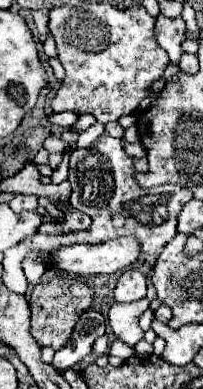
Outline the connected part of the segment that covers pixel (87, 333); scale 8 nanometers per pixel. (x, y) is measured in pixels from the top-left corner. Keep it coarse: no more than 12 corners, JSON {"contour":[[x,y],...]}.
{"contour":[[87,310],[65,350],[51,366],[57,372],[81,362],[105,332],[101,312]]}

